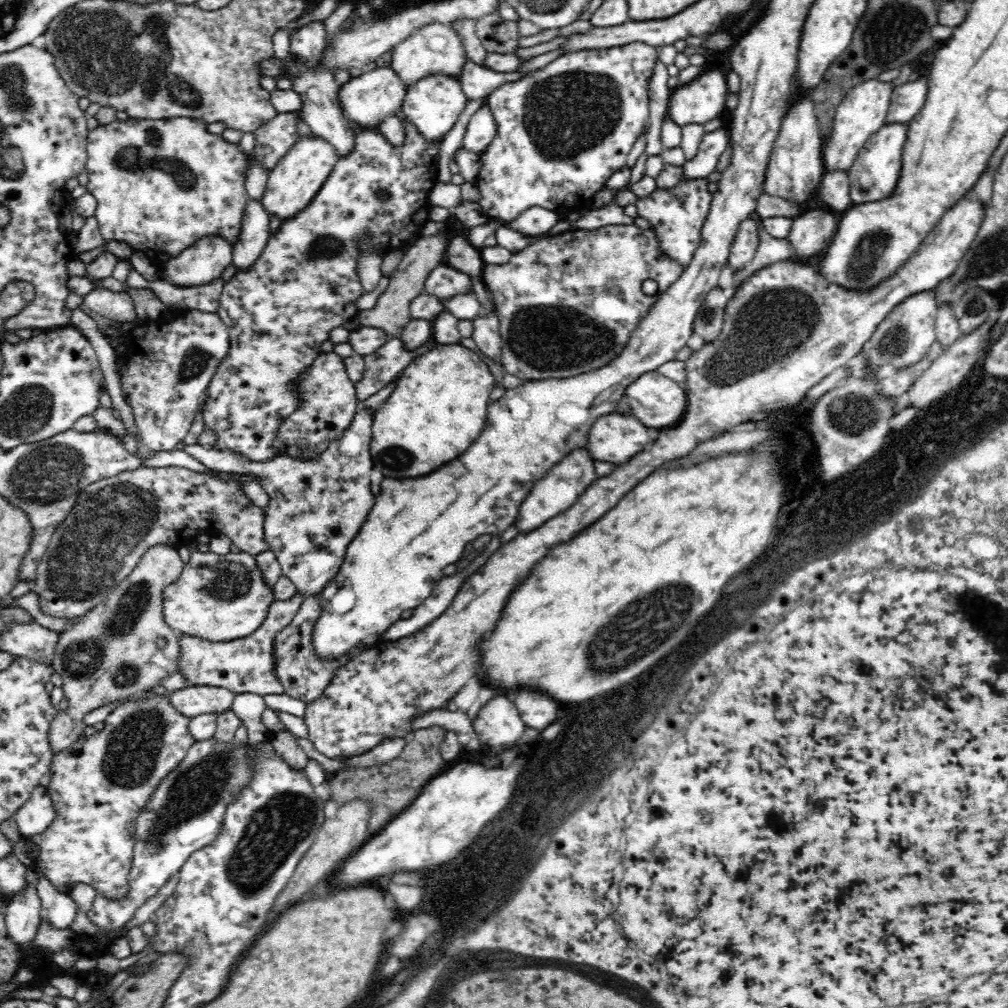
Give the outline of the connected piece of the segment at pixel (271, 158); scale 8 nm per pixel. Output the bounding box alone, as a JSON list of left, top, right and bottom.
[254,112,302,173]

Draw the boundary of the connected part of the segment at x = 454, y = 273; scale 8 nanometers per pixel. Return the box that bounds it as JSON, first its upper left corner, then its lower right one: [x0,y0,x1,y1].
[424,264,473,298]

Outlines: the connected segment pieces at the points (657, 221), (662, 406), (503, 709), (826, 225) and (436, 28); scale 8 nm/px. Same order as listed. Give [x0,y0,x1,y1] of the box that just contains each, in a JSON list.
[[635,177,713,265],[624,371,688,431],[473,694,529,747],[790,209,839,261],[389,22,469,88]]

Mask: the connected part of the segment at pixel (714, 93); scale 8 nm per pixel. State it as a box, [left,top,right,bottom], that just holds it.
[668,68,729,128]

